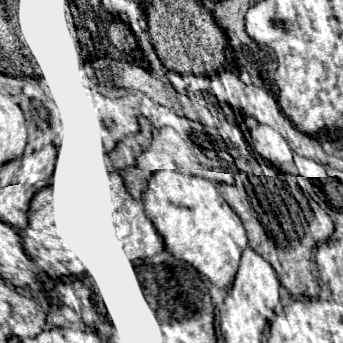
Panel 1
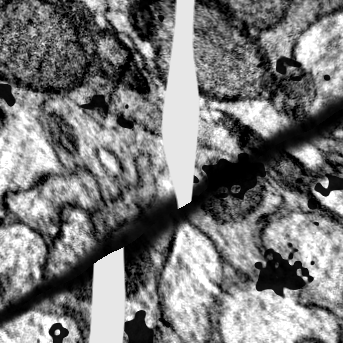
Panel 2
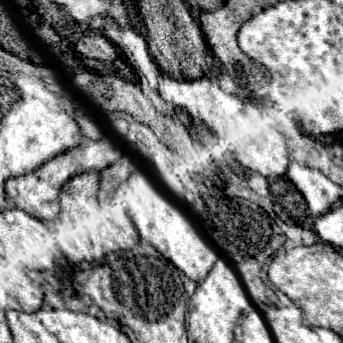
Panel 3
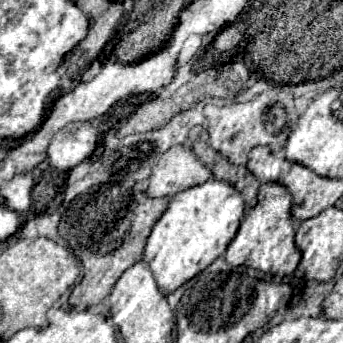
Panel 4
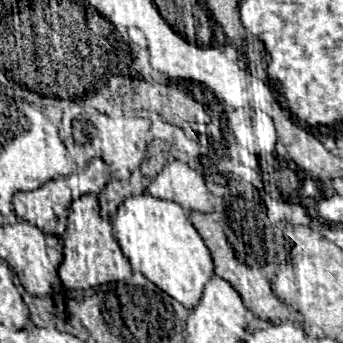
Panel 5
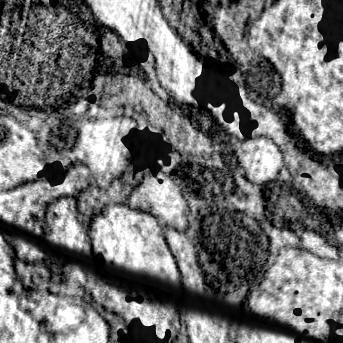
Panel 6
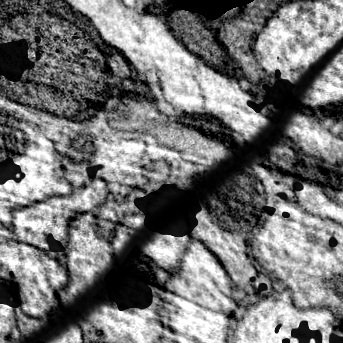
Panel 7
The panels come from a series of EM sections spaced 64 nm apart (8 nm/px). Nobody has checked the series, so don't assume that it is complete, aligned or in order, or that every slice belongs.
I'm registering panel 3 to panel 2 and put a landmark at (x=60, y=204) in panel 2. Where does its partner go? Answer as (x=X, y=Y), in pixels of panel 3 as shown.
(x=63, y=177)

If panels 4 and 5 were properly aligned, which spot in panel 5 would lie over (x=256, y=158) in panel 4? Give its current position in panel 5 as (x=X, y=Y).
(x=100, y=171)

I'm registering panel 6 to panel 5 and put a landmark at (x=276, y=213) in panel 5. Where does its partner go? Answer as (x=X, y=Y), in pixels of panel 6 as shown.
(x=282, y=244)

